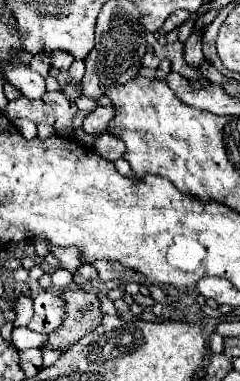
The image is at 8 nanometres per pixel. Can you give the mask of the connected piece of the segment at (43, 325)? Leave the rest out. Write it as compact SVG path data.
M28 291L28 295L34 299L34 317L28 323L28 329L36 333L52 333L56 331L62 321L66 319L64 313L64 299L60 295L54 295L50 291Z

